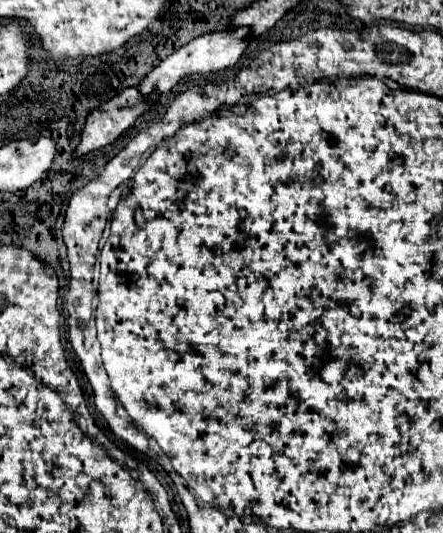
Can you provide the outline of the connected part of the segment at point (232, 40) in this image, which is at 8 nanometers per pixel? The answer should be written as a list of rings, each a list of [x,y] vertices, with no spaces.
[[[231,28],[231,30],[223,30],[223,32],[211,32],[211,34],[203,34],[199,38],[193,38],[189,44],[185,44],[183,48],[179,48],[177,52],[173,52],[171,56],[167,56],[155,70],[151,70],[143,82],[139,84],[139,90],[143,96],[147,96],[153,86],[163,94],[167,90],[171,90],[181,78],[185,76],[193,76],[193,74],[209,74],[221,68],[231,68],[239,62],[239,58],[243,56],[243,52],[247,50],[249,42],[253,40],[251,36],[251,28],[243,30],[243,28]]]

